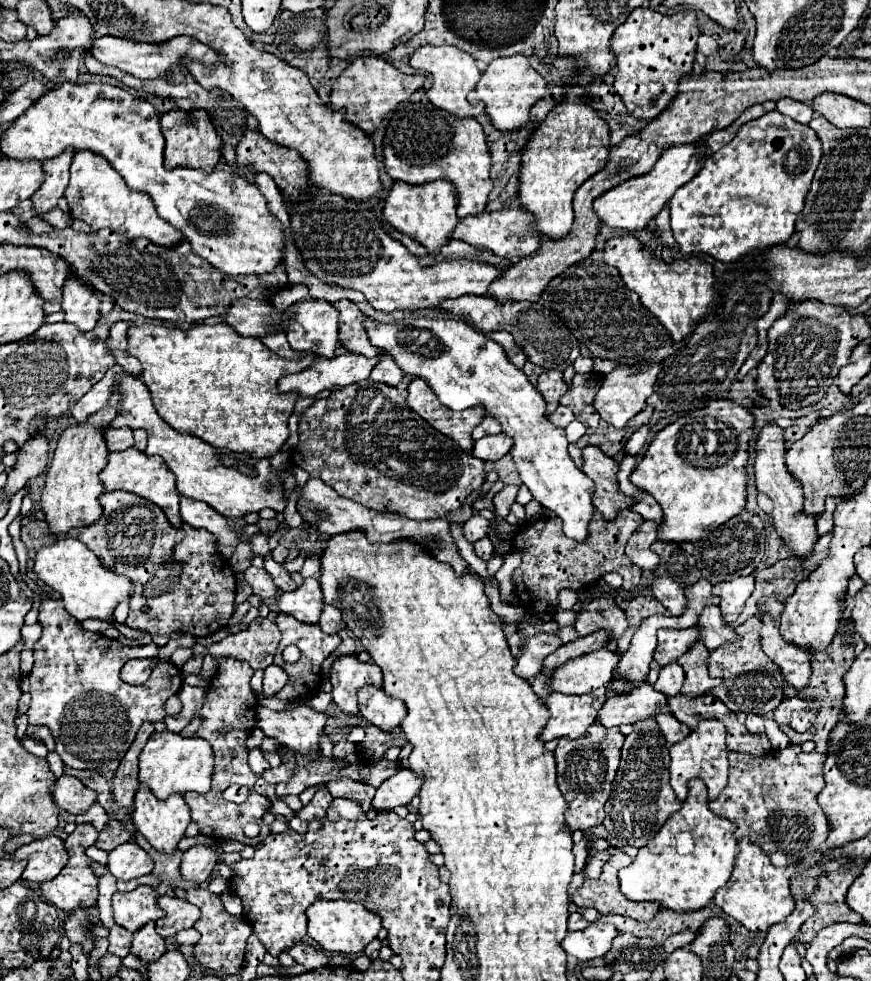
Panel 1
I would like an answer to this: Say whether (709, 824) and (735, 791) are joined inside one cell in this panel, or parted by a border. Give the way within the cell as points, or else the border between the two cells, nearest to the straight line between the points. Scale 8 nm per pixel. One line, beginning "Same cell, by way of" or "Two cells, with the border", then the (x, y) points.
Two cells, with the border (709, 802), (710, 811), (713, 811), (713, 814), (728, 819), (728, 821), (735, 825), (734, 835), (737, 841)

